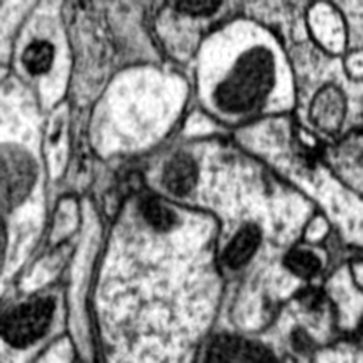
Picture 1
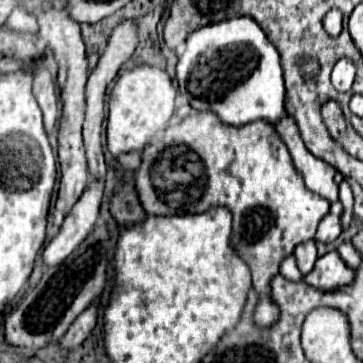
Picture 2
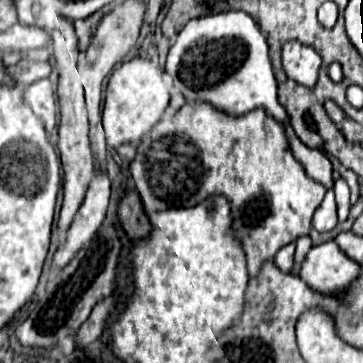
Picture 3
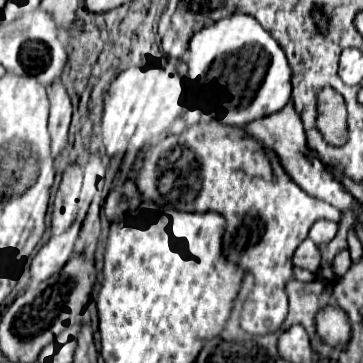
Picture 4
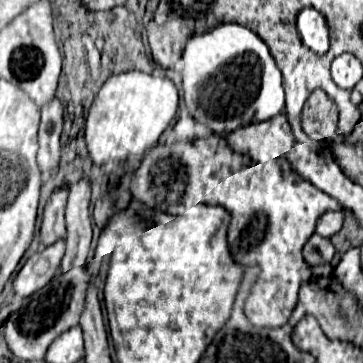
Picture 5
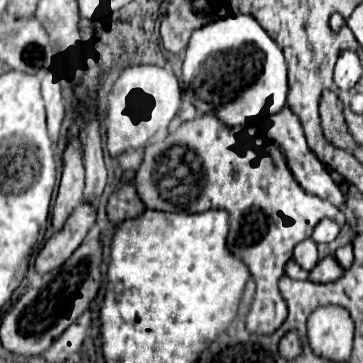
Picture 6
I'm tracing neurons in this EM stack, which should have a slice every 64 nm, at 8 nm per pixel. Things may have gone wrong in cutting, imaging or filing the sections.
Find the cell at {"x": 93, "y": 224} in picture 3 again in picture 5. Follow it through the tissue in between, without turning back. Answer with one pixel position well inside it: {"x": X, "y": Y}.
{"x": 40, "y": 270}

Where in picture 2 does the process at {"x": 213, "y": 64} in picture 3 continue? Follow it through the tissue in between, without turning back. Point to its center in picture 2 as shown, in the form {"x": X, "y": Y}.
{"x": 230, "y": 68}

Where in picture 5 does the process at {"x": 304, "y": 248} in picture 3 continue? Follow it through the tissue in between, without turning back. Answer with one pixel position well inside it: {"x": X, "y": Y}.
{"x": 319, "y": 250}

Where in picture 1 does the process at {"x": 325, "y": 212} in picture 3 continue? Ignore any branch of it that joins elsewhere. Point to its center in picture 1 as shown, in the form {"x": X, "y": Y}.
{"x": 318, "y": 229}

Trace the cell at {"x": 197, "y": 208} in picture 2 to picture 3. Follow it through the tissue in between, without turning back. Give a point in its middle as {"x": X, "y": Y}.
{"x": 202, "y": 152}

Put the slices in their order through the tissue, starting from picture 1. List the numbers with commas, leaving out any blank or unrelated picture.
1, 5, 4, 6, 2, 3

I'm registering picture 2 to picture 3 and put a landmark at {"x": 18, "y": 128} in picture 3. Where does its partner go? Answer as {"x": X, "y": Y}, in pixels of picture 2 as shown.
{"x": 14, "y": 120}

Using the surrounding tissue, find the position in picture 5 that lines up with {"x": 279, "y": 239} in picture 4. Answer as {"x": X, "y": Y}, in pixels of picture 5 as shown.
{"x": 289, "y": 232}

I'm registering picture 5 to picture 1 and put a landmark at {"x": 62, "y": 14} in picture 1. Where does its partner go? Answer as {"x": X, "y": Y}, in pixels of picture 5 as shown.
{"x": 52, "y": 21}

